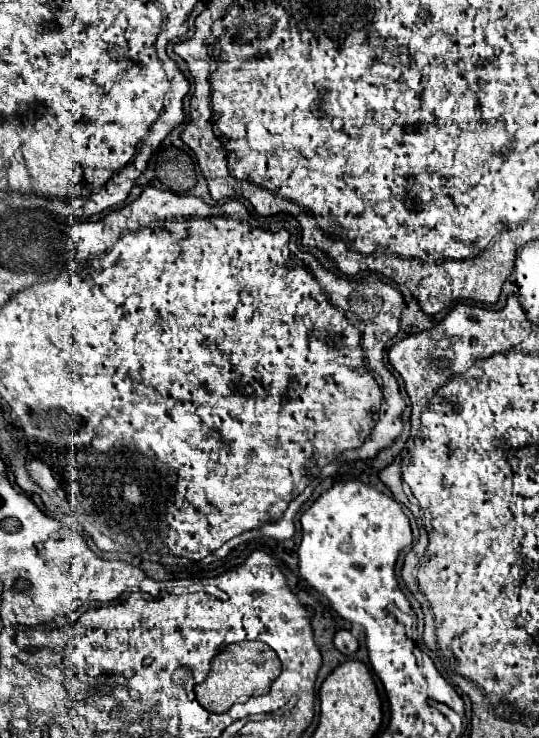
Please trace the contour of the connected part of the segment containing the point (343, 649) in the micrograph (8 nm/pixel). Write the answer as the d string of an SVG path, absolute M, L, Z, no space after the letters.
M339 630L339 632L335 634L335 648L337 648L341 654L353 656L353 654L357 652L357 646L359 646L359 642L357 642L357 638L355 638L349 630Z

